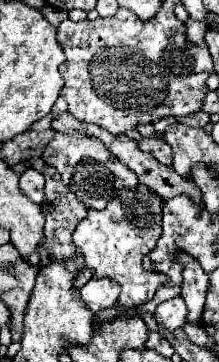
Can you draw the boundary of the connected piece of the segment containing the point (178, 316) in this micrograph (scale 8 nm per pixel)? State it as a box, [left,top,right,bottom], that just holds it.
[153,296,187,332]

